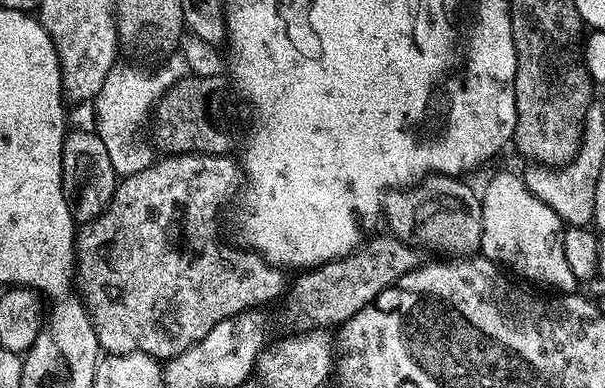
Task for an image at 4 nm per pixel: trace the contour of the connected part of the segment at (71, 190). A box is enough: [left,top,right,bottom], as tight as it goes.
[61,129,117,224]

